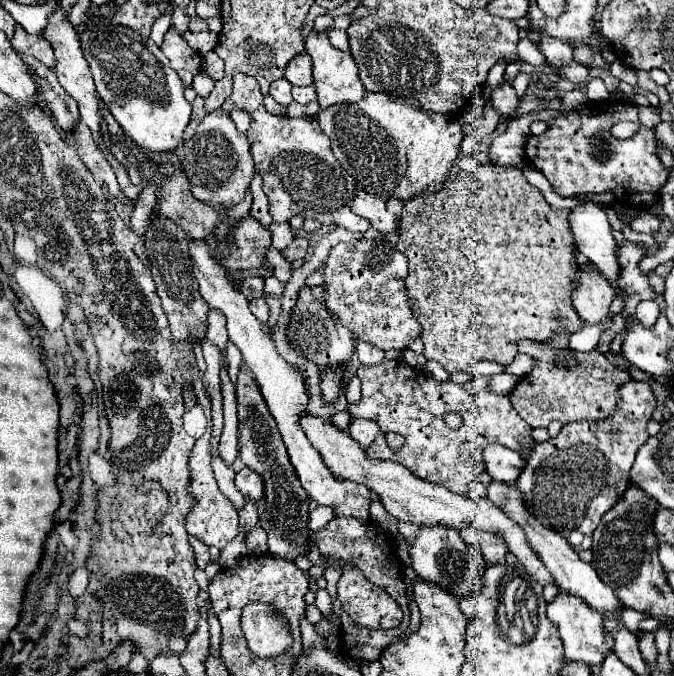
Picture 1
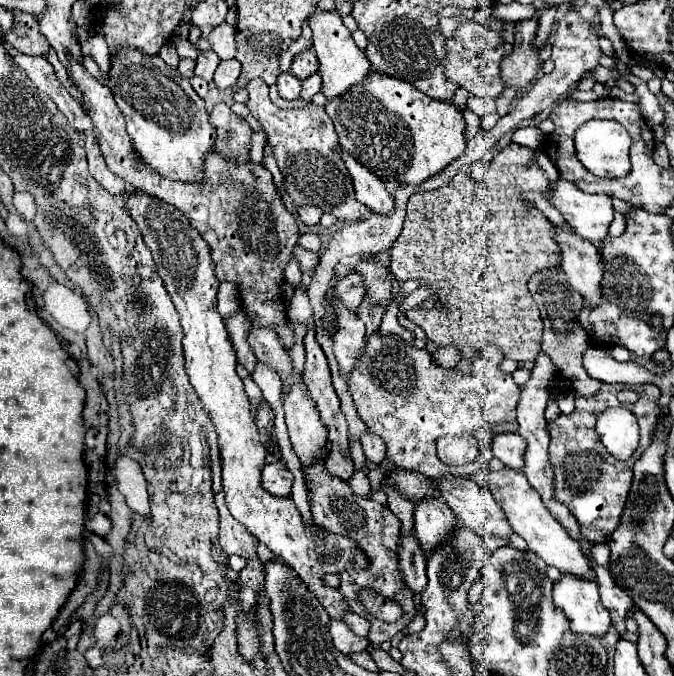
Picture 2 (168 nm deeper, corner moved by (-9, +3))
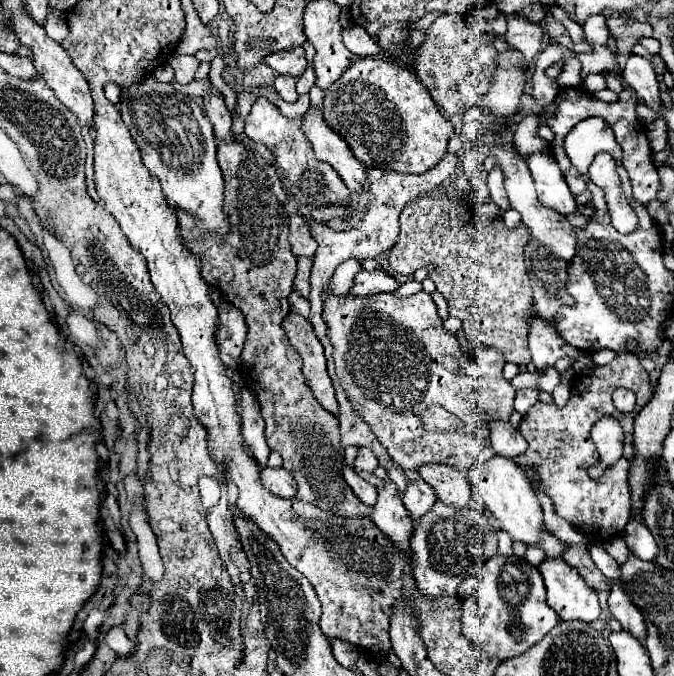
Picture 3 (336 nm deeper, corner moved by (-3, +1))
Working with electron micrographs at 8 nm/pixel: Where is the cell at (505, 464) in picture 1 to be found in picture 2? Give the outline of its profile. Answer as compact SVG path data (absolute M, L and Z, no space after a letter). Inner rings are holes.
M504 432L504 434L498 434L494 438L494 444L492 444L492 450L494 450L494 456L504 462L504 466L512 468L512 470L520 470L522 468L522 462L524 462L524 440L520 438L520 434L516 432Z

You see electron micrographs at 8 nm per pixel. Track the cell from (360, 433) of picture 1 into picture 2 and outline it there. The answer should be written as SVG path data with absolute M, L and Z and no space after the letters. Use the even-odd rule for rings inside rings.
M366 432L362 438L362 448L364 448L364 454L366 458L372 462L372 464L380 464L384 458L386 458L386 444L380 436L372 434L372 432Z

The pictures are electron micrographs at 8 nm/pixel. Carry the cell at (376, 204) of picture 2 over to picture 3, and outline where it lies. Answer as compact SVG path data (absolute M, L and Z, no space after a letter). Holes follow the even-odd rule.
M310 106L302 116L302 132L314 148L314 156L328 162L346 182L348 190L354 194L362 192L366 180L366 168L354 158L348 144L336 134L322 116L322 106Z

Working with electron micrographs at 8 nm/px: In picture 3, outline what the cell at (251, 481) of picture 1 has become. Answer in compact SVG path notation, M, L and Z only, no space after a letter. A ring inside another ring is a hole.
M264 468L262 474L262 484L276 496L280 498L294 498L296 496L296 482L290 476L290 472L286 472L284 468Z

